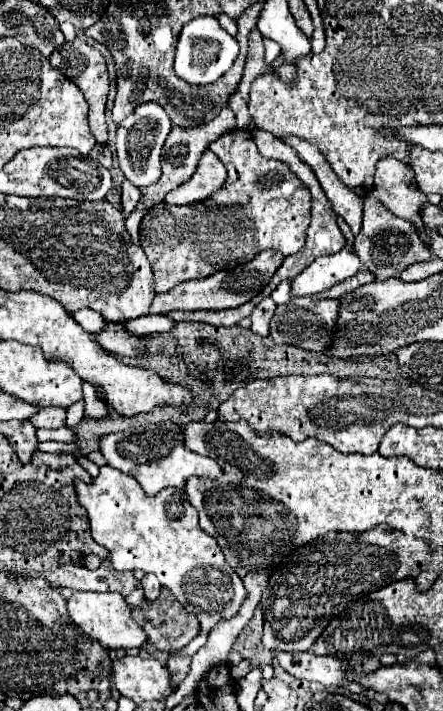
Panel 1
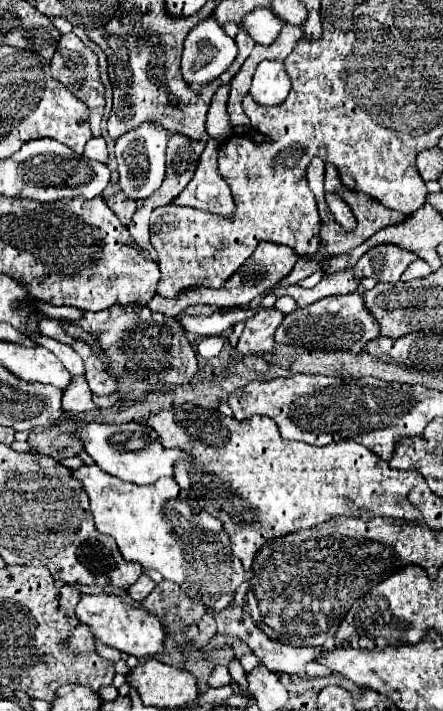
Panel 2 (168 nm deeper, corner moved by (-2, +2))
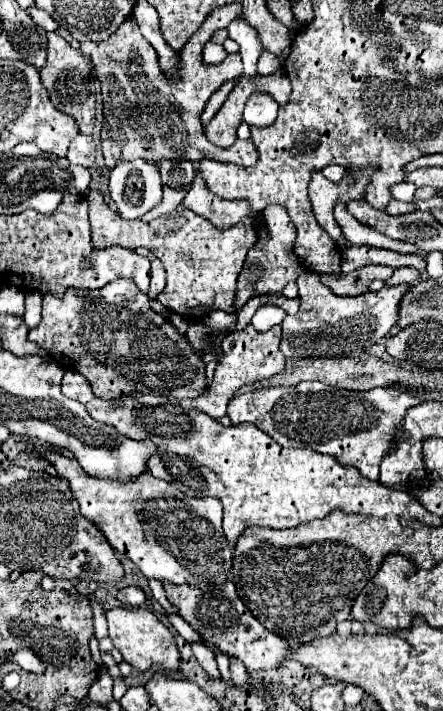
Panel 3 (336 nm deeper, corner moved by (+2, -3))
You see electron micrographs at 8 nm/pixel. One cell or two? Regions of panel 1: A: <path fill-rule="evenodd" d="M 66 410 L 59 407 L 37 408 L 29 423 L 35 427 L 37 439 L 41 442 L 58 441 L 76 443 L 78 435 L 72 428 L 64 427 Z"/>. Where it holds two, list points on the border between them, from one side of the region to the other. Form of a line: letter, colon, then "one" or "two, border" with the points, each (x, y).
A: two, border (63, 426), (54, 429), (41, 427), (36, 430)

